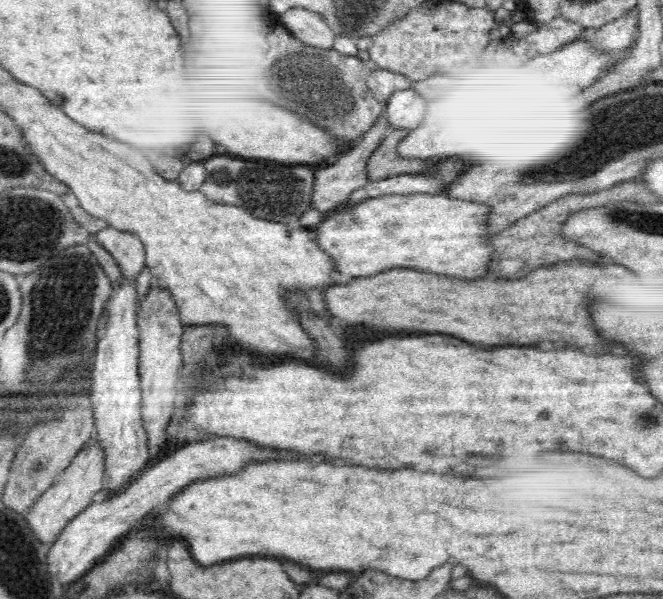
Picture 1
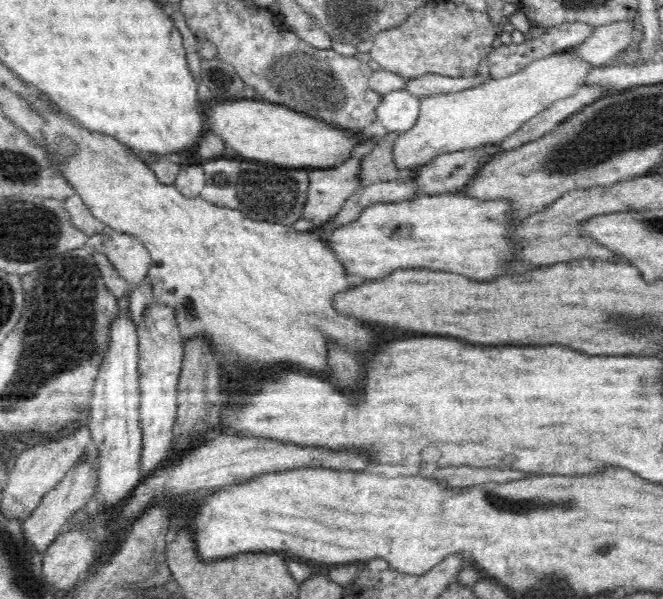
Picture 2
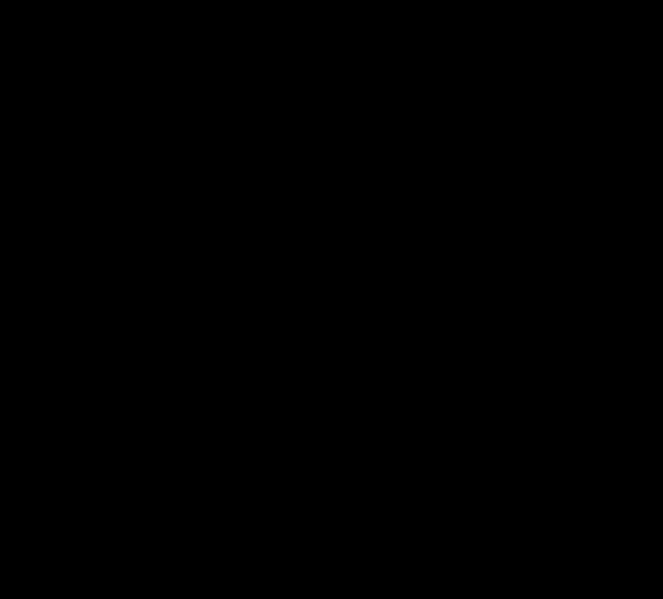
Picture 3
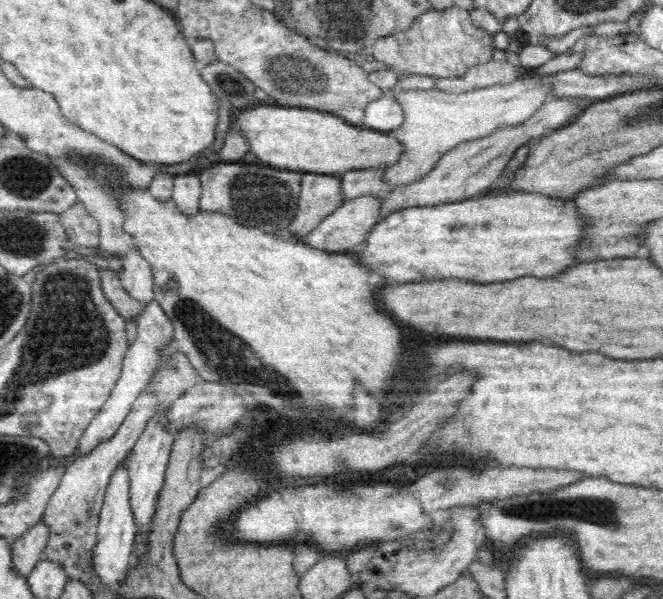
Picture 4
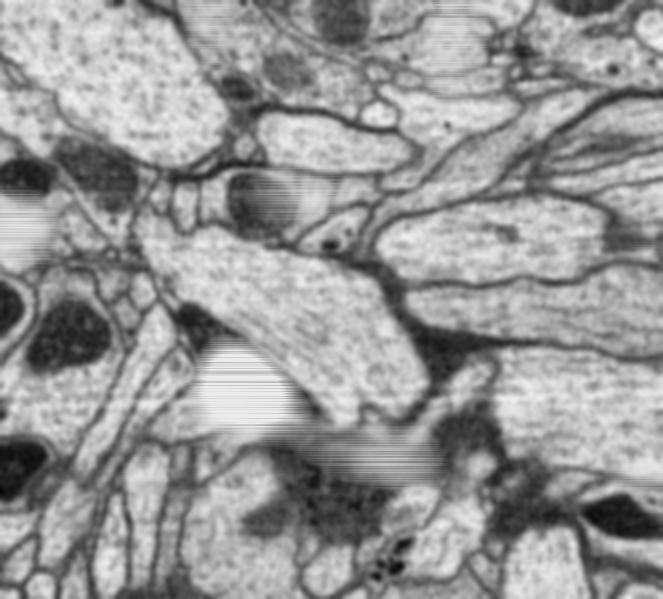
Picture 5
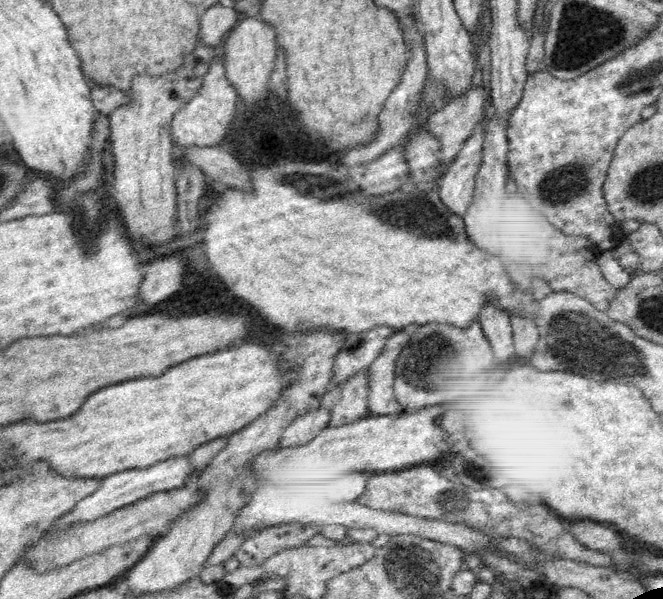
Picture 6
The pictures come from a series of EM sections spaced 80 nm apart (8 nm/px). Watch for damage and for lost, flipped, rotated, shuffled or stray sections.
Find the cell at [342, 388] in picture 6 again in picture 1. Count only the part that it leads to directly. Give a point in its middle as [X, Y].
[386, 163]

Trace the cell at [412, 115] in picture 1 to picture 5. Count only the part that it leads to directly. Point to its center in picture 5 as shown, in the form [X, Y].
[378, 115]

